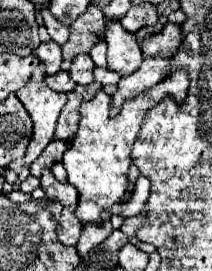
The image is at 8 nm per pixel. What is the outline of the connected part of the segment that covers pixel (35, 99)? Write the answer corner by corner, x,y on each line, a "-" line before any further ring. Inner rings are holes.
40,66
32,74
28,84
16,92
16,96
20,98
20,102
24,104
24,108
28,110
34,122
34,132
32,132
32,138
28,142
26,156
24,156
26,164
36,160
42,154
44,146
54,138
58,114
62,112
66,104
66,94
58,94
50,90
44,82
44,76
46,76
44,66

